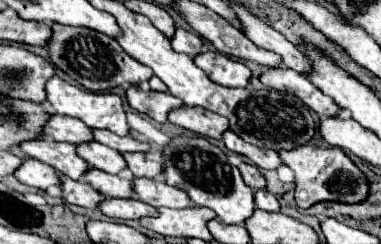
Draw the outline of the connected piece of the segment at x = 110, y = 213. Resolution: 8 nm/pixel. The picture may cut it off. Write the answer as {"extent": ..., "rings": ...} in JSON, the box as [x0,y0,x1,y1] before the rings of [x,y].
{"extent":[99,199,157,221],"rings":[[[105,199],[99,205],[99,209],[101,213],[113,219],[135,219],[135,221],[139,221],[141,217],[153,217],[153,213],[157,213],[155,207],[145,205],[139,199]]]}

